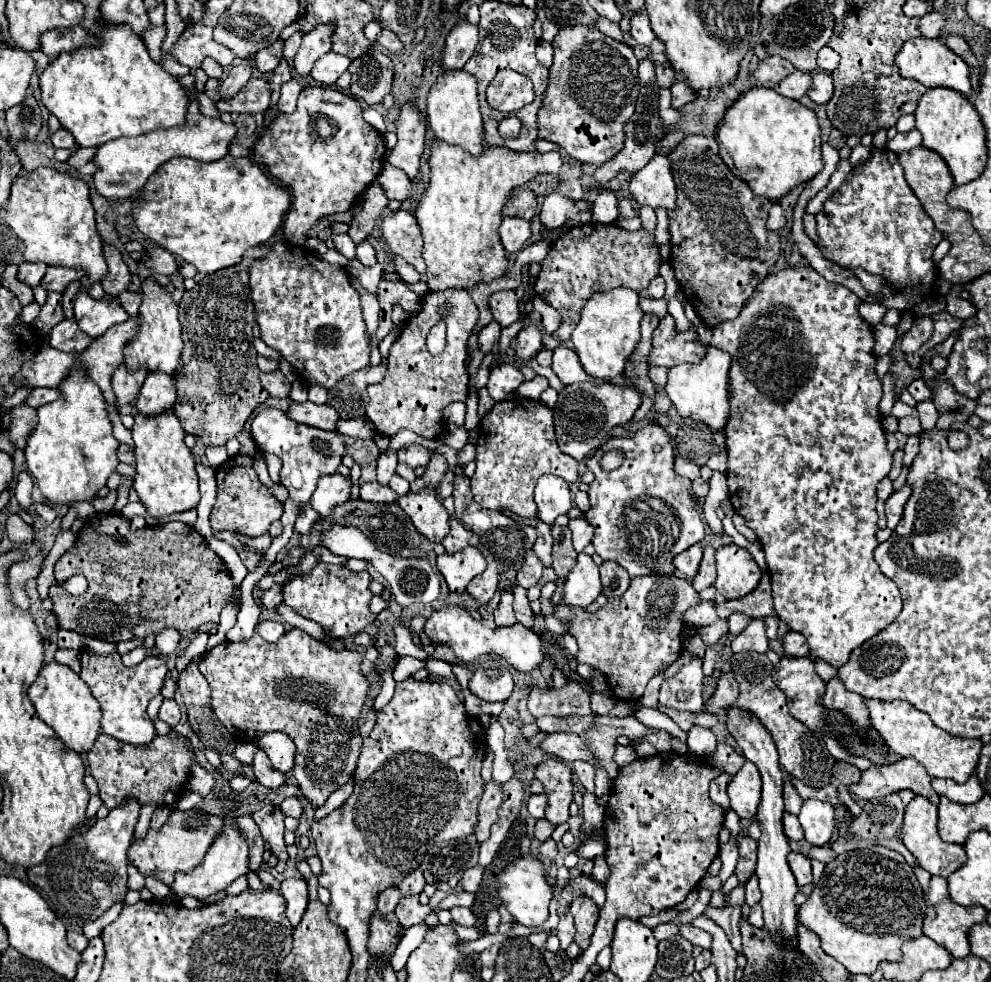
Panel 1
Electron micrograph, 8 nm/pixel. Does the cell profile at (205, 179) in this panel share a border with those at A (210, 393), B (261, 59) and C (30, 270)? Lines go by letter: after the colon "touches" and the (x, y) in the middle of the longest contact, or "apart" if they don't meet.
A: touches (235, 264)
B: apart
C: apart

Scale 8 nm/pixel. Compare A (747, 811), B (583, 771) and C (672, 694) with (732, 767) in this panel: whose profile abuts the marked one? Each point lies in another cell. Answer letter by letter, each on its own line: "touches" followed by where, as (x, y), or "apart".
A: touches (739, 769)
B: apart
C: apart

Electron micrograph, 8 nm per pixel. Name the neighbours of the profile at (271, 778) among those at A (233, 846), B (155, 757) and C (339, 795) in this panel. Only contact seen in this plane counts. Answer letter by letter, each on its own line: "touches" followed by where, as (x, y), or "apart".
A: apart
B: apart
C: apart

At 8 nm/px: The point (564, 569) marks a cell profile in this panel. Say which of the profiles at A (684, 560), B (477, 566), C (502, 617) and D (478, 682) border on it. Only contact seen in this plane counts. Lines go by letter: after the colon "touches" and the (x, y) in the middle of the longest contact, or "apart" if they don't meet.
A: apart
B: apart
C: apart
D: apart

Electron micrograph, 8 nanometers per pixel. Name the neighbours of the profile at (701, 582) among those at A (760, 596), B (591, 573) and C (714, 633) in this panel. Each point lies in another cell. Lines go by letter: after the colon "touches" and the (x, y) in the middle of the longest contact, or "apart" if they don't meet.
A: apart
B: apart
C: apart

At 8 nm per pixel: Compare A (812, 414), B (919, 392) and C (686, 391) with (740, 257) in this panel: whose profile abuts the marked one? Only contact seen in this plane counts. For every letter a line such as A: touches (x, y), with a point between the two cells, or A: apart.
A: touches (743, 302)
B: apart
C: touches (697, 314)

